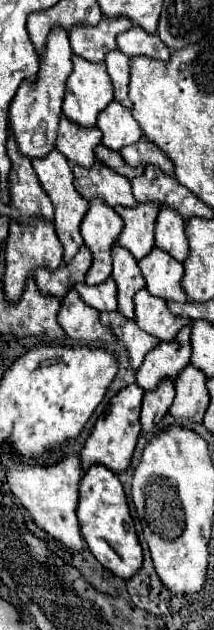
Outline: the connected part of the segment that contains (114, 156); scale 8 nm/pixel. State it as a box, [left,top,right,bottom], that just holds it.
[95,143,143,179]

